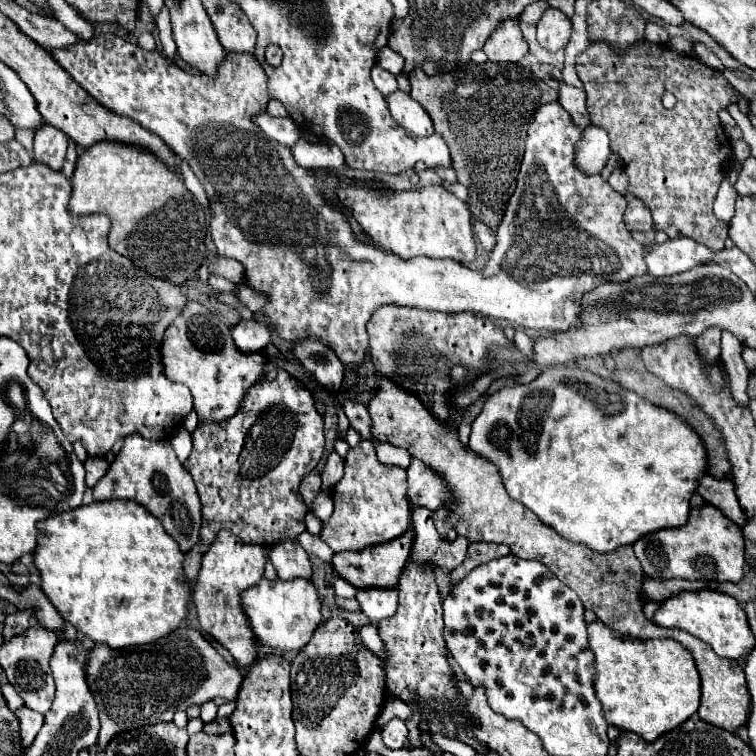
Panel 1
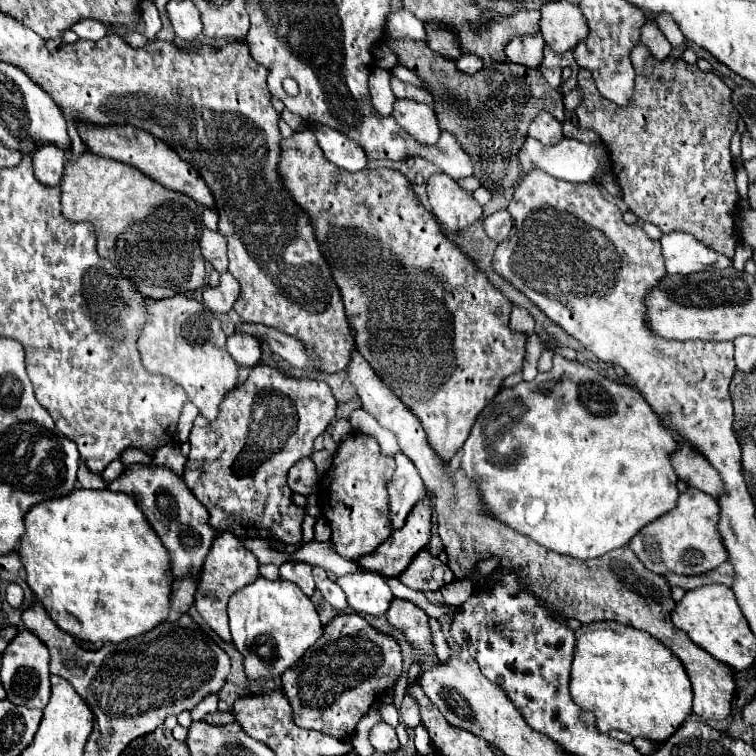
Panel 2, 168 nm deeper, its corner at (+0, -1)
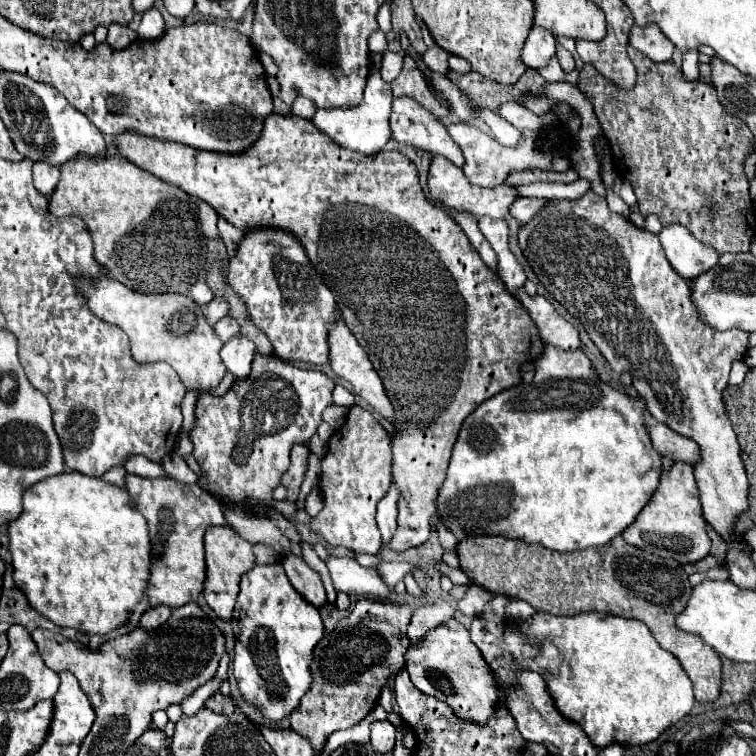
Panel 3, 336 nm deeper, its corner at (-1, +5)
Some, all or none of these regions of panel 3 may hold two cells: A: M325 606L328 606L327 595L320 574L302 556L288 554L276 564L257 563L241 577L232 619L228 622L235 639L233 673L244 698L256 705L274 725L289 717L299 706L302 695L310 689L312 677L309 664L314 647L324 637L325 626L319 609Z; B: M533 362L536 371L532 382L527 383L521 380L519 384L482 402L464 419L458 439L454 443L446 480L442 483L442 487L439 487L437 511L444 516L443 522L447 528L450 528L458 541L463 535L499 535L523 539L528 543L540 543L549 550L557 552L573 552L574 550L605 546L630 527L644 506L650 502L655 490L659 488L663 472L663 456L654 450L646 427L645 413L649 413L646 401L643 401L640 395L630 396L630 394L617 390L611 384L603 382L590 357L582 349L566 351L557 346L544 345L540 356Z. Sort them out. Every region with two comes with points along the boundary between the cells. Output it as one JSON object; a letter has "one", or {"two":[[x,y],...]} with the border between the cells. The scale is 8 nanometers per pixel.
{"A":{"two":[[280,561],[282,569],[291,585],[318,609]]},"B":"one"}

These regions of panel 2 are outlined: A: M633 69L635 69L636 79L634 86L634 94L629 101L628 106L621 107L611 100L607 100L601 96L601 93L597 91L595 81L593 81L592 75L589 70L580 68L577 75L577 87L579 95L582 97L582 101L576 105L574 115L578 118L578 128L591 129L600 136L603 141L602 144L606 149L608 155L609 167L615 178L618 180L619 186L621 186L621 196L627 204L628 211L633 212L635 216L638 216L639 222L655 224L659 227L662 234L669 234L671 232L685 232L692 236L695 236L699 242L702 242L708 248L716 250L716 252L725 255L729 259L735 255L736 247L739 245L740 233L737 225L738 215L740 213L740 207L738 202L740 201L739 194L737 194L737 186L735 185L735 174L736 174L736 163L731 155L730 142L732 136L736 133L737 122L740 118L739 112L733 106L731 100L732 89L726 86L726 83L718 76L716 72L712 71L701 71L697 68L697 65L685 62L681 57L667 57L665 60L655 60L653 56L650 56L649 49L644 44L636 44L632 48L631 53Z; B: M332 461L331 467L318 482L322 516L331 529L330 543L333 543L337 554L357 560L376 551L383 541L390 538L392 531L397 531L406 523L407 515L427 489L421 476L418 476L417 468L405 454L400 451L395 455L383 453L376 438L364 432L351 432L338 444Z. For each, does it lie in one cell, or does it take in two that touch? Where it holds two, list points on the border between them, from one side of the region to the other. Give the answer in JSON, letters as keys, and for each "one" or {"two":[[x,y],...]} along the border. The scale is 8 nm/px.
{"A":"one","B":{"two":[[394,455],[392,475],[386,486],[388,520],[391,531]]}}

